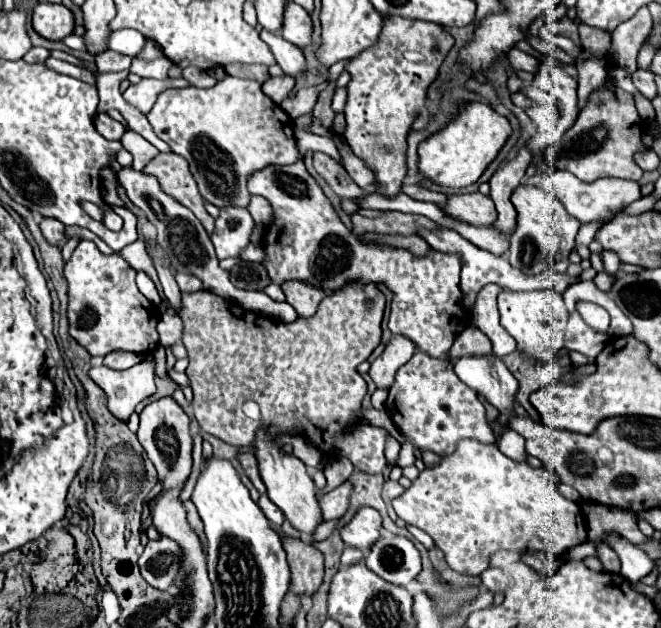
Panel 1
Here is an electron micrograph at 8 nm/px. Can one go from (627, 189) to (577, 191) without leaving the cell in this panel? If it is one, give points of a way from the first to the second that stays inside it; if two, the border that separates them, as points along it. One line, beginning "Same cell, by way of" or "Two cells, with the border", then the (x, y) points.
Same cell, by way of (602, 186)

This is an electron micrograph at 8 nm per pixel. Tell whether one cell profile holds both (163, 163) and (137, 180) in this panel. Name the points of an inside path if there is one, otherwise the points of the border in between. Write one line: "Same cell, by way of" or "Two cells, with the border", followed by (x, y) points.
Two cells, with the border (143, 170), (158, 178), (159, 185), (162, 186), (162, 190), (166, 194), (177, 198), (178, 202), (192, 210), (206, 231)

